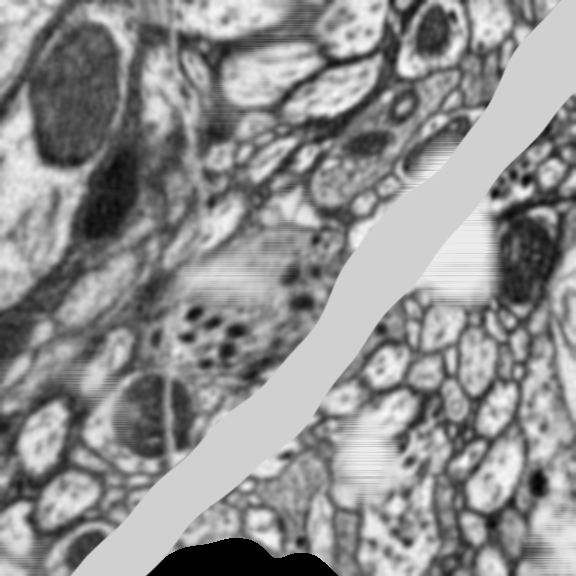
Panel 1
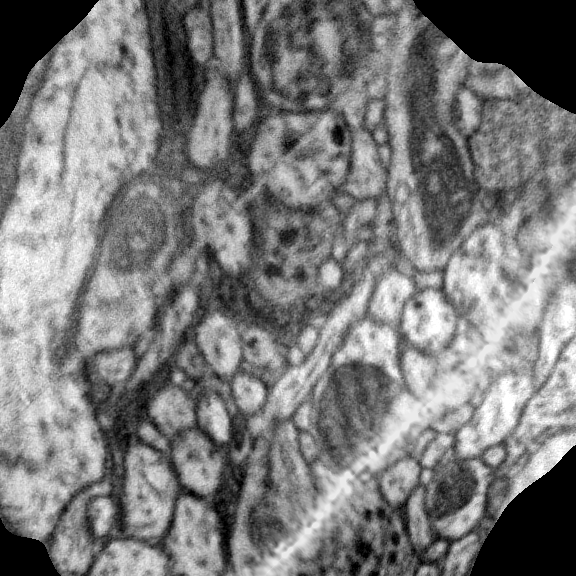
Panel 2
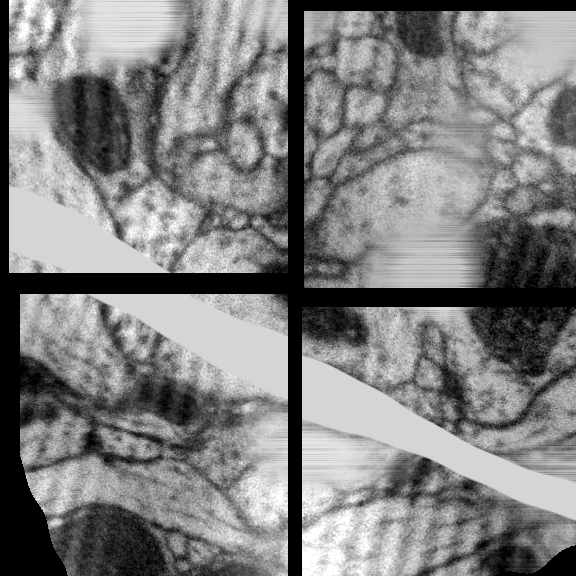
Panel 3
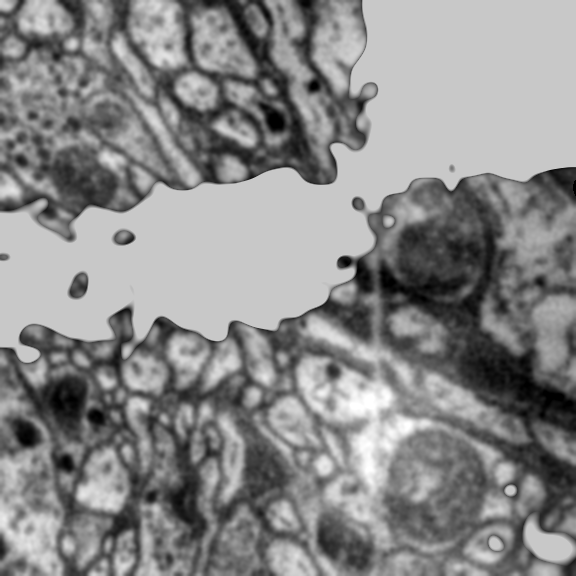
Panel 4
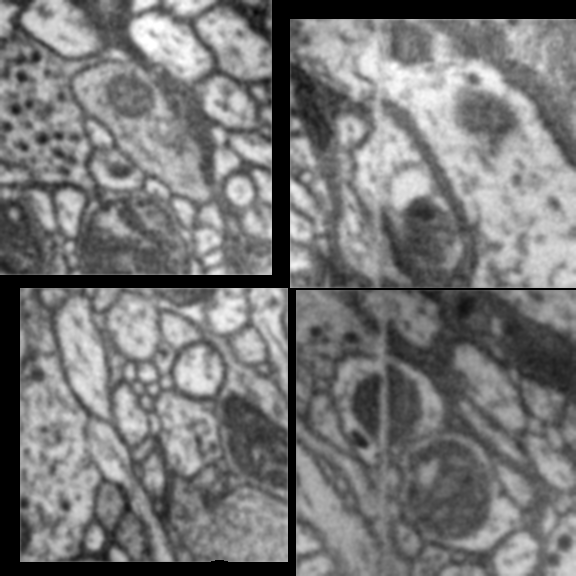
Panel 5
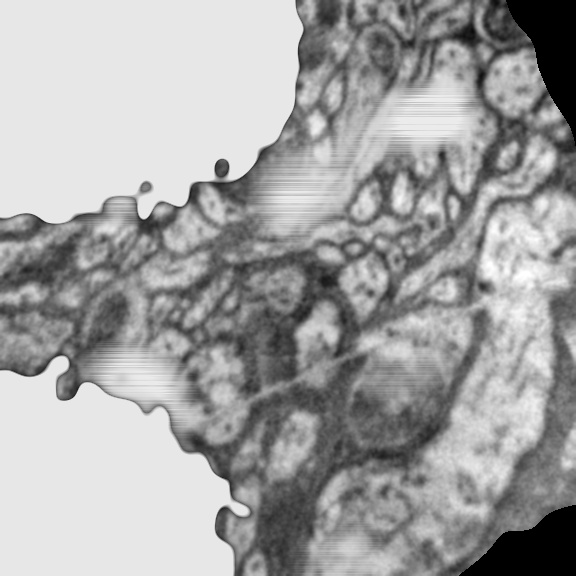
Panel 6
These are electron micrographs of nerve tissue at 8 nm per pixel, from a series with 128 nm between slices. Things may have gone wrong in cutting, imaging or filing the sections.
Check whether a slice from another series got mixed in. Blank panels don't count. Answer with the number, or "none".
3

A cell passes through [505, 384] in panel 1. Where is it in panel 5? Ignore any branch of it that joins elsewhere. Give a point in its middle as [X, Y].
[132, 423]

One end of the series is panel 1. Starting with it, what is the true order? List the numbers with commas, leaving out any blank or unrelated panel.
1, 5, 2, 6, 4

